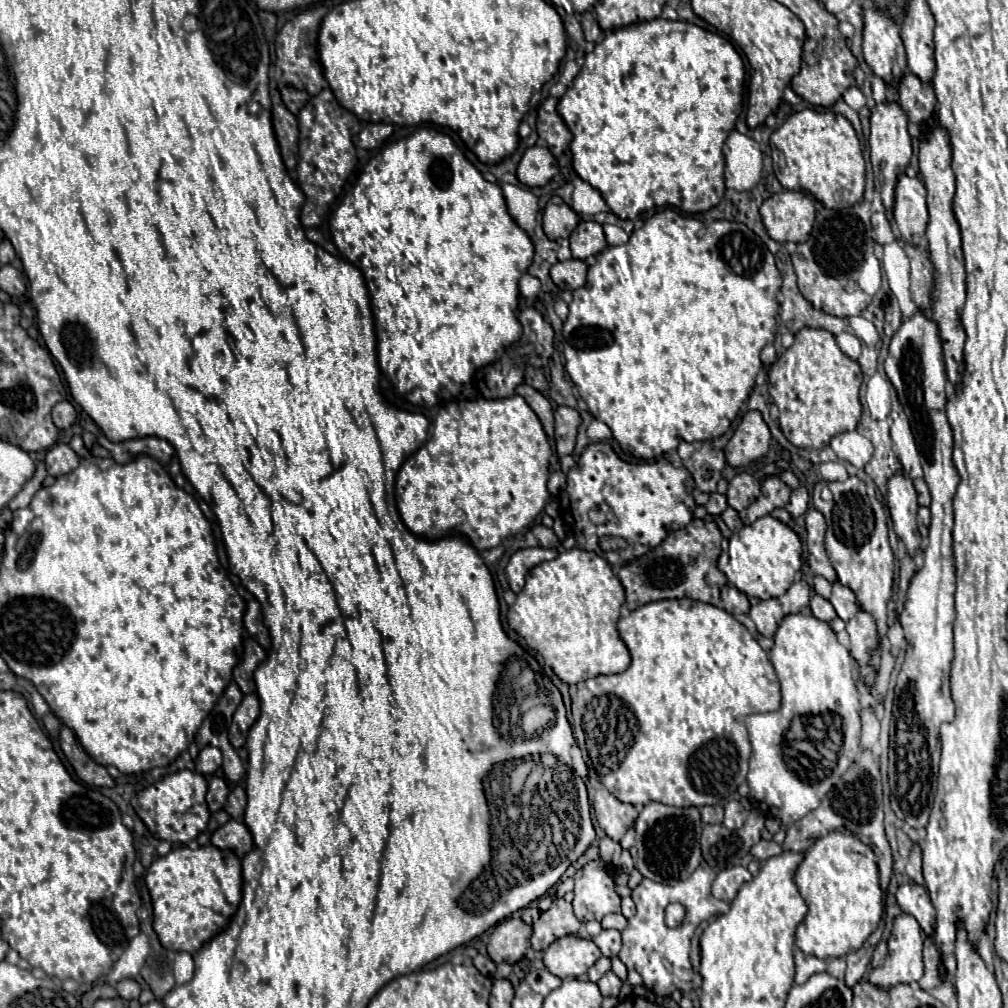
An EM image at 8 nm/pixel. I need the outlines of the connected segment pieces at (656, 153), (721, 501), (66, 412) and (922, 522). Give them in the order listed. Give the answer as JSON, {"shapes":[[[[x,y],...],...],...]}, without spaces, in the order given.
{"shapes":[[[[664,19],[636,23],[626,29],[624,27],[614,29],[610,35],[606,35],[606,39],[602,43],[598,43],[594,47],[592,53],[586,55],[586,63],[584,63],[582,71],[574,79],[572,87],[568,87],[568,91],[558,101],[558,113],[562,115],[564,123],[568,125],[568,129],[574,135],[572,143],[570,143],[572,167],[580,175],[582,181],[590,183],[594,189],[598,189],[602,193],[610,211],[614,215],[618,215],[620,219],[636,219],[640,213],[654,209],[654,207],[664,207],[664,205],[672,205],[684,213],[704,213],[704,211],[716,207],[722,201],[724,191],[726,191],[722,145],[724,145],[728,133],[734,129],[738,113],[742,111],[742,87],[744,87],[742,57],[738,55],[738,51],[734,51],[734,45],[718,33],[700,29],[686,21],[664,21]]],[[[712,493],[712,495],[710,495],[710,501],[708,501],[708,505],[706,505],[706,511],[708,511],[710,515],[720,515],[726,507],[728,507],[726,497],[720,495],[720,493]]],[[[60,401],[54,409],[52,409],[52,421],[56,427],[60,429],[68,429],[76,419],[76,411],[72,407],[70,401]]],[[[920,507],[920,511],[918,511],[918,531],[920,531],[922,537],[928,535],[928,527],[930,527],[930,509]]]]}

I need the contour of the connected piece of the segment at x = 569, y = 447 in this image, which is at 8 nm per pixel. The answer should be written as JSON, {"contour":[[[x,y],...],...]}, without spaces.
{"contour":[[[556,407],[556,411],[554,411],[554,437],[557,454],[560,458],[573,453],[578,425],[580,425],[580,415],[576,409]]]}

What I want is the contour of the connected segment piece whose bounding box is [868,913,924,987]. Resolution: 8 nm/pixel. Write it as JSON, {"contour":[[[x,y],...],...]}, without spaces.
{"contour":[[[902,913],[894,919],[886,963],[884,967],[874,969],[868,981],[878,987],[892,987],[918,981],[922,973],[922,929],[912,915]]]}

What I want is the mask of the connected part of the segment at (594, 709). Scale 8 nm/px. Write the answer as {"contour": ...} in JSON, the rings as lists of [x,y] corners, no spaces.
{"contour":[[[666,599],[666,601],[654,601],[646,603],[634,611],[630,611],[626,617],[620,617],[618,631],[626,647],[630,649],[632,663],[624,673],[618,675],[598,675],[592,679],[586,679],[578,685],[576,693],[572,695],[572,719],[574,719],[574,739],[578,747],[588,757],[588,767],[596,773],[598,781],[622,803],[630,803],[634,807],[642,807],[650,801],[658,801],[664,805],[674,807],[704,807],[704,805],[722,805],[726,803],[738,789],[740,783],[746,781],[748,775],[748,759],[750,759],[750,741],[748,731],[744,725],[744,717],[754,713],[768,713],[780,709],[780,683],[776,677],[776,671],[772,663],[768,661],[766,651],[756,643],[756,639],[748,633],[748,629],[738,623],[730,613],[724,609],[718,609],[708,603],[692,601],[692,599]]]}

